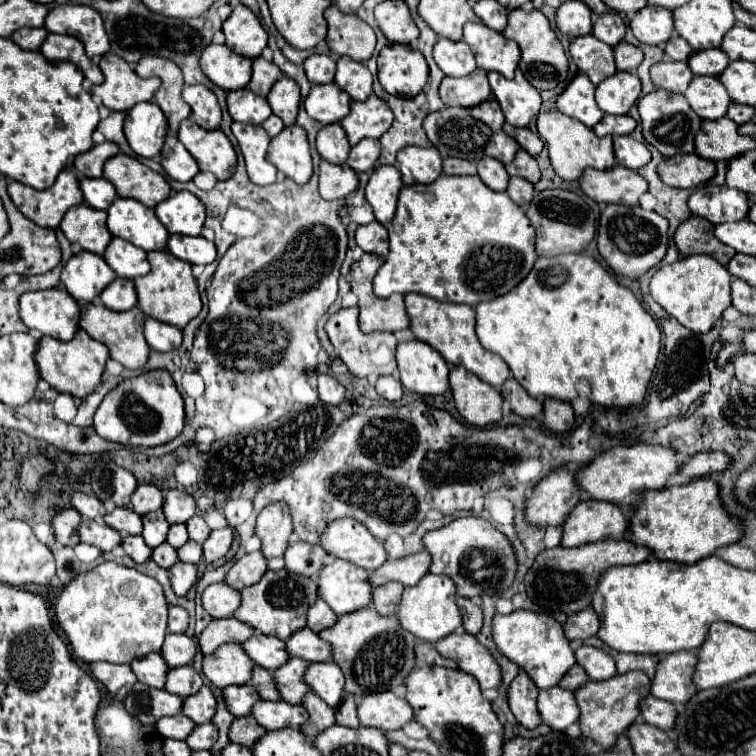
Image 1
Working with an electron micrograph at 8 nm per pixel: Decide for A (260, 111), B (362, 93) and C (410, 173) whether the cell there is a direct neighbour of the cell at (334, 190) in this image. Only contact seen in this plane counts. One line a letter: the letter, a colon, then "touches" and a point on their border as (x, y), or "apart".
A: apart
B: apart
C: apart

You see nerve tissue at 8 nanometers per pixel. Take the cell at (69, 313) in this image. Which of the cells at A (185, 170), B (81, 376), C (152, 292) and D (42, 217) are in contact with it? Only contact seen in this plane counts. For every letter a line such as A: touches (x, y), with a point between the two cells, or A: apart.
A: apart
B: touches (59, 339)
C: apart
D: apart

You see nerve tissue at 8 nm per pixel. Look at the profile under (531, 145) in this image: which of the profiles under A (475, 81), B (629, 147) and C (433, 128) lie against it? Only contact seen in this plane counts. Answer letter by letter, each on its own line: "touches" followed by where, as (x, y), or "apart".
A: apart
B: apart
C: touches (513, 139)

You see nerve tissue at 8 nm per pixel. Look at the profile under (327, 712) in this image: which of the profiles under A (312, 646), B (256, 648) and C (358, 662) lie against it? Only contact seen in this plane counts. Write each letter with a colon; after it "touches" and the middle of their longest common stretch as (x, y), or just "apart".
A: apart
B: apart
C: apart

